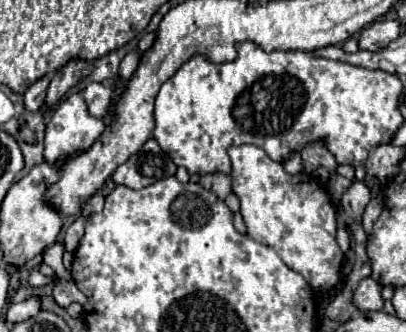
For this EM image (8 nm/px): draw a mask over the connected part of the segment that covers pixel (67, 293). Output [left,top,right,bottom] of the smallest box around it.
[52,281,86,309]

